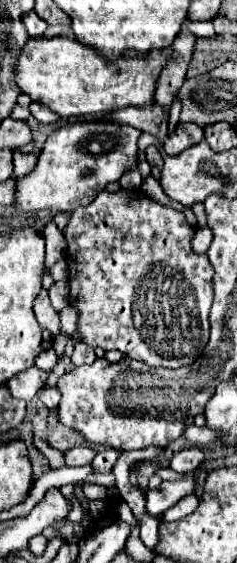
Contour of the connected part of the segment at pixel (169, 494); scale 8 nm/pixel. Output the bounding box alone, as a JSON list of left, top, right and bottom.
[145,469,199,517]

